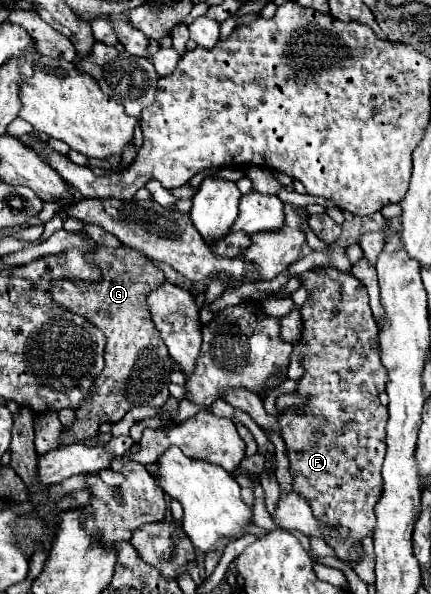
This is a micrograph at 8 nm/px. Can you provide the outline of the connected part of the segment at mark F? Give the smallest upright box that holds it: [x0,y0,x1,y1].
[279,268,387,542]

